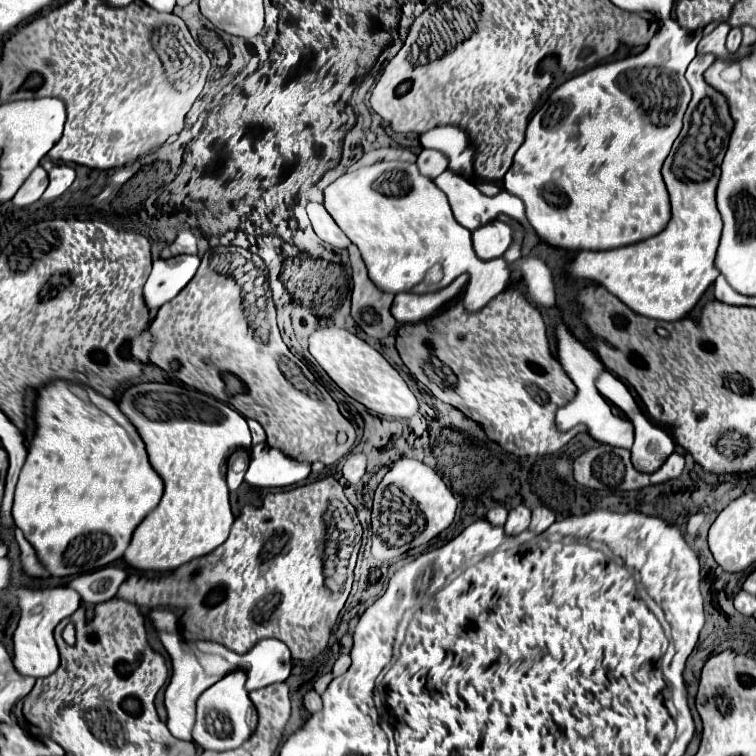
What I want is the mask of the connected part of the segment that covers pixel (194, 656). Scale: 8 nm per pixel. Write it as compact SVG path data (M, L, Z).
M157 631L163 647L167 649L171 663L173 663L173 673L171 673L171 681L165 689L165 707L167 707L167 727L169 731L183 741L191 741L191 729L193 729L193 721L195 721L195 701L197 697L211 687L213 683L217 683L219 679L225 677L225 673L243 669L243 655L237 655L229 649L225 649L223 645L211 643L211 641L193 641L193 643L185 643L181 639L179 633L165 633L165 631Z

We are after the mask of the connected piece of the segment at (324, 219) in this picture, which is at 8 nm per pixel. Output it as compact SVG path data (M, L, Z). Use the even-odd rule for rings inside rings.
M309 203L307 205L307 215L311 219L313 231L317 233L317 237L333 247L345 249L351 245L351 241L347 239L347 235L337 227L337 223L331 219L331 215L325 211L325 207L321 203Z

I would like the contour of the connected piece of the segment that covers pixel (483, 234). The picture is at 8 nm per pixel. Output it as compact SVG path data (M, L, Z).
M489 223L477 231L473 231L473 249L479 259L497 259L505 253L511 243L513 229L505 223Z

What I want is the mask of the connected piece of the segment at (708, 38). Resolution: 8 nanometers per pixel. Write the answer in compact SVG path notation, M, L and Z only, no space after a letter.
M721 23L717 29L713 29L709 35L705 35L701 41L699 41L699 47L697 47L697 53L711 53L715 57L724 60L736 60L745 55L748 55L755 45L740 46L738 52L730 53L725 46L725 37L729 33L729 25L727 23Z

